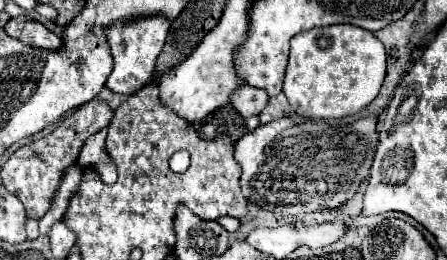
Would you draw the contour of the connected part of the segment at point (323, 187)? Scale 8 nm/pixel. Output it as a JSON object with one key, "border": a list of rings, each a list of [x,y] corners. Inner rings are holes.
{"border":[[[284,117],[267,125],[259,125],[255,131],[243,135],[235,145],[235,161],[243,169],[243,195],[251,203],[285,217],[339,207],[357,193],[359,183],[369,175],[375,145],[375,117],[359,119],[355,123],[295,123]]]}

